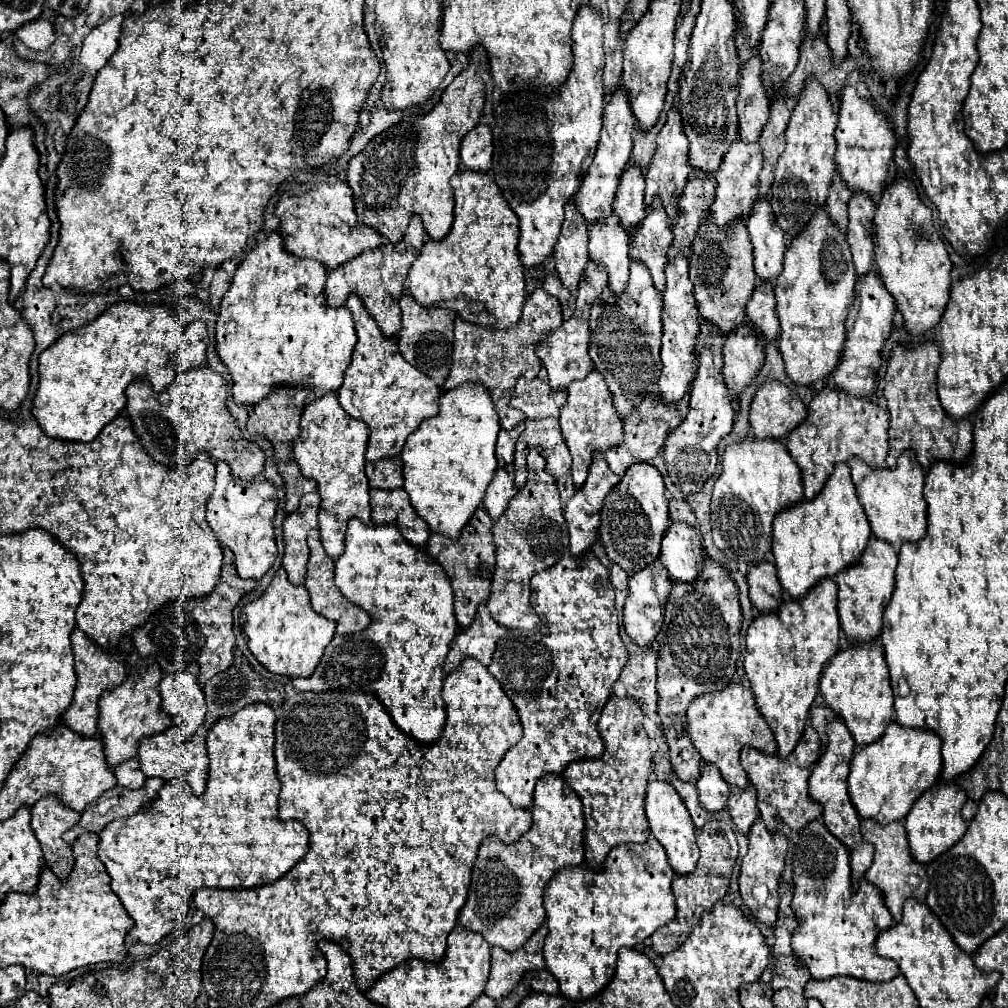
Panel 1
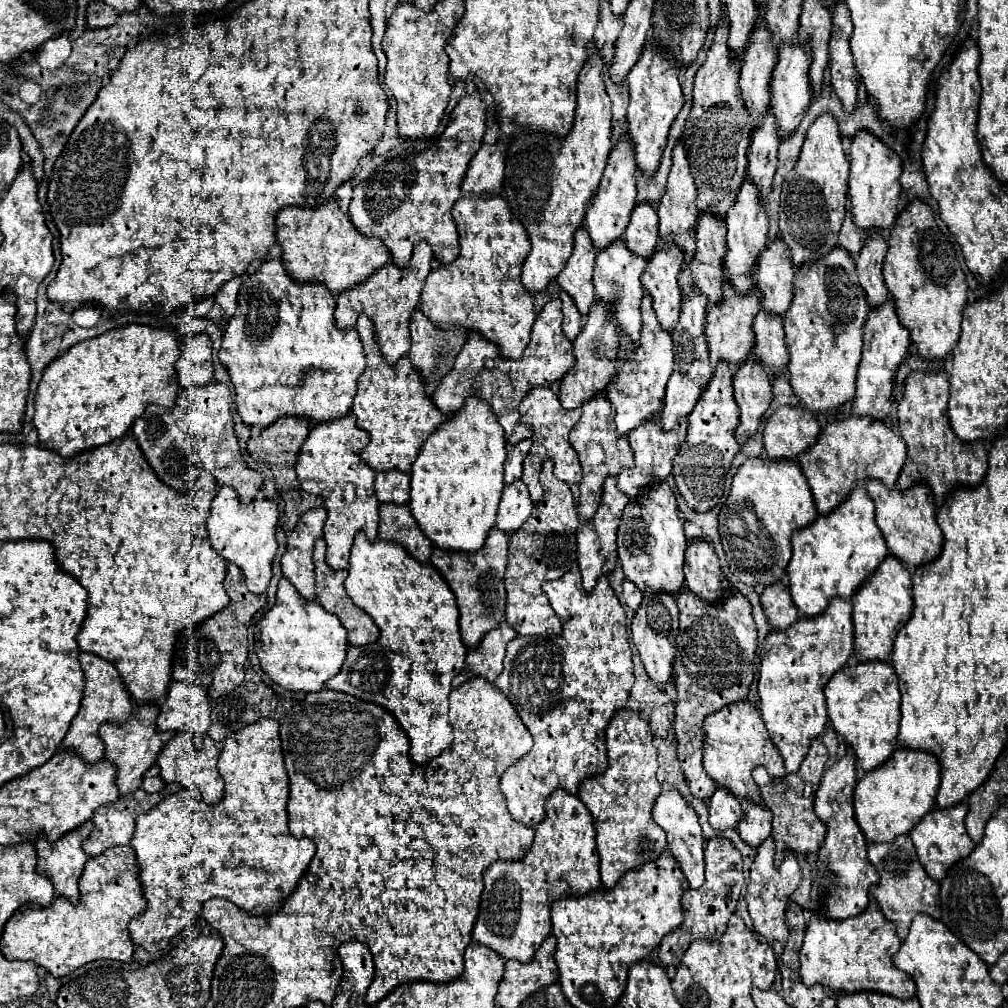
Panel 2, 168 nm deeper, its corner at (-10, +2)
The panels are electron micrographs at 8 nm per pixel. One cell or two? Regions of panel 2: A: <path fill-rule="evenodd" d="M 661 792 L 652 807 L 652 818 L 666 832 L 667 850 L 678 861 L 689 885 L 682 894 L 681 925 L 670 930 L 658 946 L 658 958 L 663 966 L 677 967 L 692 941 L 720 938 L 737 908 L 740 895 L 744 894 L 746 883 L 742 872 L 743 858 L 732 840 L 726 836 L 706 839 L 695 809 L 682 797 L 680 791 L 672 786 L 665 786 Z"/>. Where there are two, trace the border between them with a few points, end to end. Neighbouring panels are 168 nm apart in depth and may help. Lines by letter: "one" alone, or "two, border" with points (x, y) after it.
A: two, border (708, 839), (704, 843), (703, 848), (705, 861), (704, 880), (699, 887), (689, 888)

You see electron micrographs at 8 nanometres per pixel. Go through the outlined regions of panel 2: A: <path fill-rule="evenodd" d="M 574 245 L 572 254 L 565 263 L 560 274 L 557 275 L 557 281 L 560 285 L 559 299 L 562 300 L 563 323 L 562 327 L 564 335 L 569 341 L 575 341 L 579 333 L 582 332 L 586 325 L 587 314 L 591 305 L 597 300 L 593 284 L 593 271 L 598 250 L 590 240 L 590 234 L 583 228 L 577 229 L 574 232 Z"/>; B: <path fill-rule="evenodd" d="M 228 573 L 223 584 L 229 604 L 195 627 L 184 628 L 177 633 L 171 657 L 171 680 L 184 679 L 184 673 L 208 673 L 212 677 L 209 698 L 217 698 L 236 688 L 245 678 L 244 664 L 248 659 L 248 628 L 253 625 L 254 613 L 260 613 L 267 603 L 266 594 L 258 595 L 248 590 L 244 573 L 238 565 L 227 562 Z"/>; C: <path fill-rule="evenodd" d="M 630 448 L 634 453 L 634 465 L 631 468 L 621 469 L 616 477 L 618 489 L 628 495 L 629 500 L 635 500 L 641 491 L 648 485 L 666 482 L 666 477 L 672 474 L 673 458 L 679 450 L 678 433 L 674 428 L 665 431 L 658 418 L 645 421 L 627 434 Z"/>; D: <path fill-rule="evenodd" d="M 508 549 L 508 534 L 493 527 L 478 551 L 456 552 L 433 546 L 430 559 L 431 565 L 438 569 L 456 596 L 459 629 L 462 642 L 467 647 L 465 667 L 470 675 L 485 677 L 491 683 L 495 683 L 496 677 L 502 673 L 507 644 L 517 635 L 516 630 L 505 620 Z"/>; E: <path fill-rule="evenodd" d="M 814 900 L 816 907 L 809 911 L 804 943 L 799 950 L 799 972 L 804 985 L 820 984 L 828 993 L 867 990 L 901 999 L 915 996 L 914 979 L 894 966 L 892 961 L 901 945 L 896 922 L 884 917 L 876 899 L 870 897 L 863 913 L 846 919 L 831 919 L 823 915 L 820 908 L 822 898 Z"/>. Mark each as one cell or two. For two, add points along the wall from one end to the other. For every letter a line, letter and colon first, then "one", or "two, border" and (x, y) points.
A: two, border (561, 290), (573, 300), (575, 306), (581, 312), (586, 314)
B: one
C: one
D: two, border (504, 620), (494, 628), (491, 628), (475, 645), (467, 648)
E: one

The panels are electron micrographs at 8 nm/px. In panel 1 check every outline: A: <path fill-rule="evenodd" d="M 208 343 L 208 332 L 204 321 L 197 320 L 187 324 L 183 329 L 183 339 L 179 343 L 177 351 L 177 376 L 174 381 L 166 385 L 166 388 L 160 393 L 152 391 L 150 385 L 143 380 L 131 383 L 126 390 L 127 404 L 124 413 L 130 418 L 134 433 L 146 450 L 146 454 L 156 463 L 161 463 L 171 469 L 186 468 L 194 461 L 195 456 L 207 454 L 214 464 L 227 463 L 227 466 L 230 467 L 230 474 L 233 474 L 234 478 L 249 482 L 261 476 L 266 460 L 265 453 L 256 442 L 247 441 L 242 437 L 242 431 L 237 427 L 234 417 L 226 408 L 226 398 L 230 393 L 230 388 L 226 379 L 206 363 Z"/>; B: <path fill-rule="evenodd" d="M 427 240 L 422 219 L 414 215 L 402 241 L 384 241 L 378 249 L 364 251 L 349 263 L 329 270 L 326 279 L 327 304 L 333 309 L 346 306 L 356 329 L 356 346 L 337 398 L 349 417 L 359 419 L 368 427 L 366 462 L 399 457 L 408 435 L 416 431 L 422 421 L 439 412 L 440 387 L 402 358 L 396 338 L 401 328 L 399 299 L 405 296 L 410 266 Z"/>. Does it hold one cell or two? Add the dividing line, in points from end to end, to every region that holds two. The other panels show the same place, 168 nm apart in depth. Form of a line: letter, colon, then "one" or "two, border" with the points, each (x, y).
A: two, border (206, 365), (196, 366), (177, 375)
B: two, border (345, 305), (345, 300), (352, 293), (355, 294), (381, 333), (385, 337), (395, 337)

